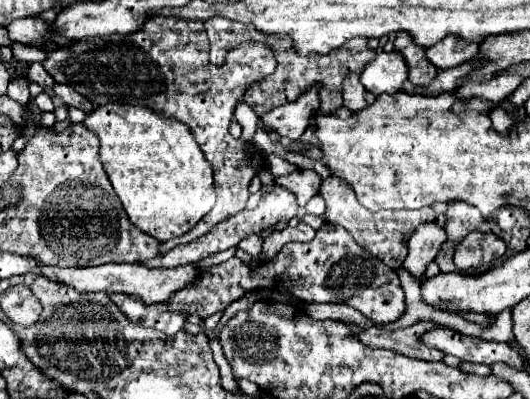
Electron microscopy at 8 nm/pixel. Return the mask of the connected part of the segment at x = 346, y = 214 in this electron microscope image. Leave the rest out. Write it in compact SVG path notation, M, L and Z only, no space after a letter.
M328 177L326 181L322 181L320 195L326 201L326 221L342 225L360 247L364 247L370 255L378 257L392 269L400 267L408 253L406 245L400 241L400 235L410 235L422 221L437 219L437 214L430 207L419 210L382 210L372 213L354 199L354 191L350 191L348 185L338 177Z

